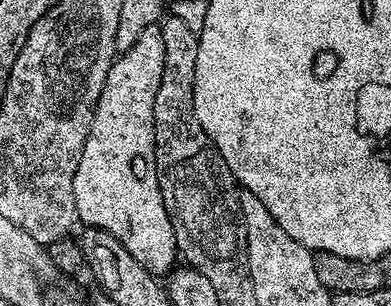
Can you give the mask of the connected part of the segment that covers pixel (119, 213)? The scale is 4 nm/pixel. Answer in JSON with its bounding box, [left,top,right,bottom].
[74,26,178,277]

